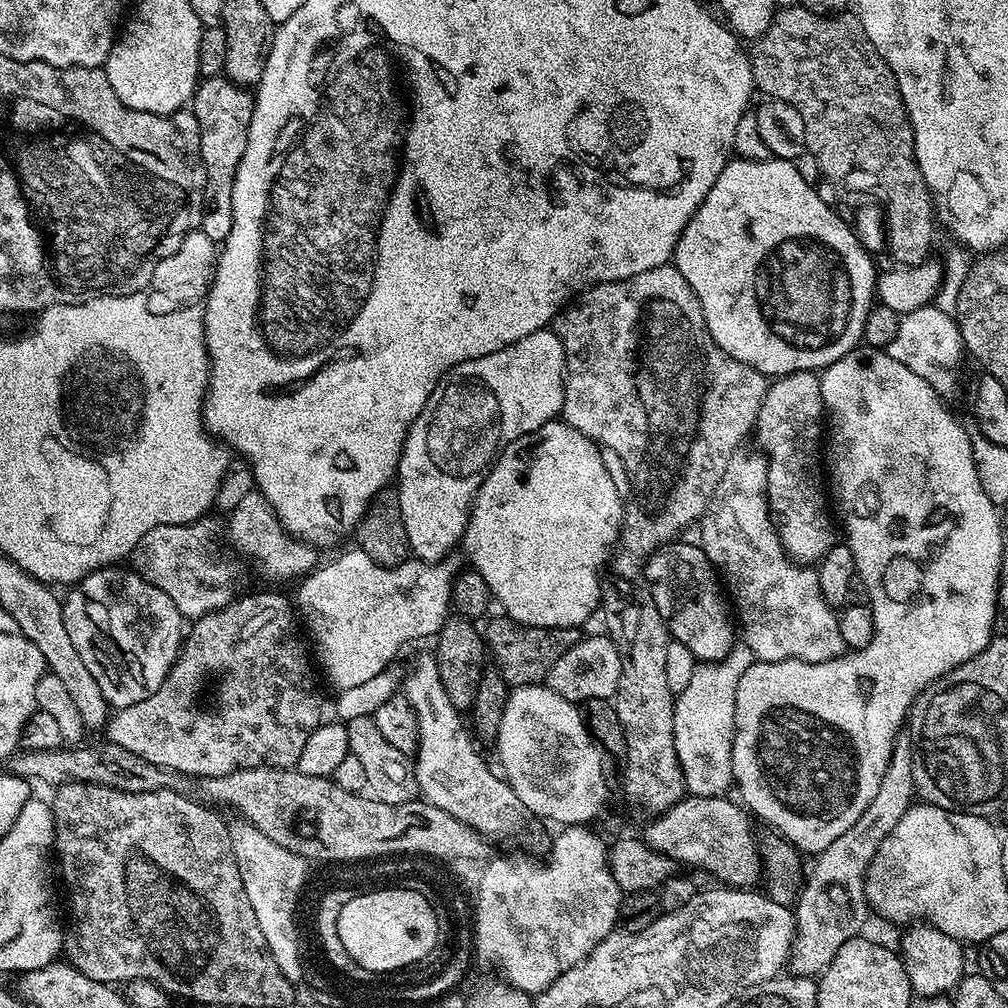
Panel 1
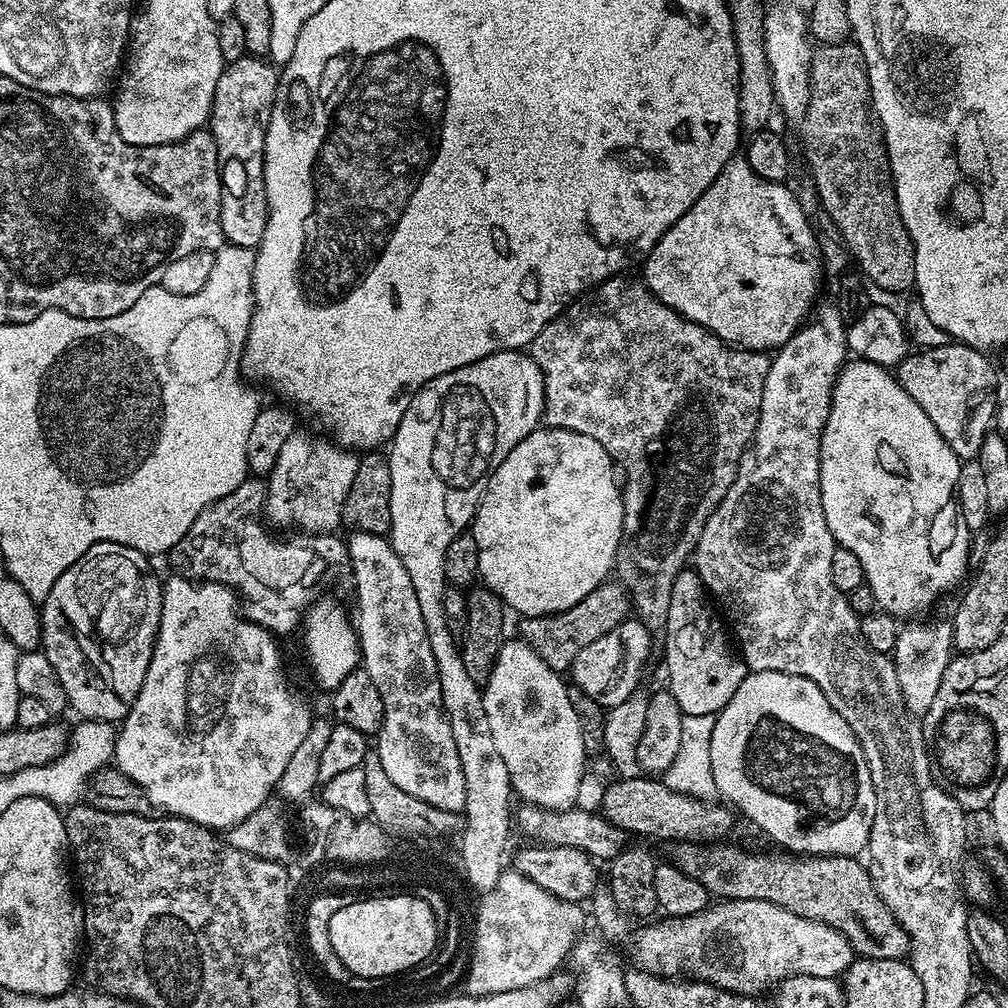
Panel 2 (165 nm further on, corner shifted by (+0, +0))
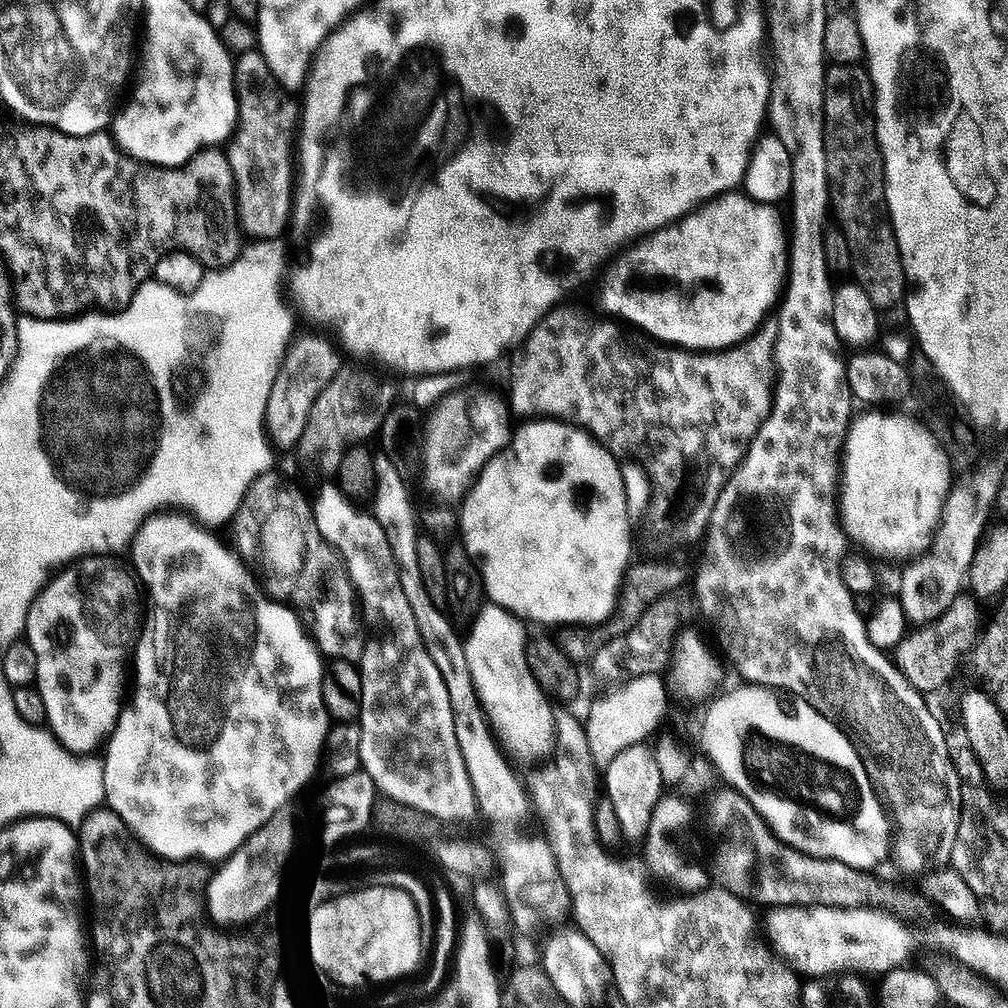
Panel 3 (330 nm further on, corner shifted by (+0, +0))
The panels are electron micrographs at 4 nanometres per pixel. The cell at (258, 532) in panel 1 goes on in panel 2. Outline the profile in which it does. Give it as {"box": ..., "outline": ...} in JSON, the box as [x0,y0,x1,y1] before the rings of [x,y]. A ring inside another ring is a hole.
{"box":[264,430,360,534],"outline":[[[297,430],[292,432],[282,445],[278,462],[274,462],[274,470],[266,477],[268,497],[264,503],[264,515],[273,529],[288,528],[284,530],[295,530],[300,534],[332,534],[337,531],[336,527],[341,527],[346,494],[350,494],[350,486],[354,486],[360,456],[355,451],[341,448],[325,436],[315,436],[312,432]]]}

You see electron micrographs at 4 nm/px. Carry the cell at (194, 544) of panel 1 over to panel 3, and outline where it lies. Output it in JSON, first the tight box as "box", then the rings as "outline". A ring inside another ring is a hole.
{"box":[230,472,366,662],"outline":[[[263,472],[258,478],[254,478],[248,493],[244,495],[244,501],[230,521],[231,547],[235,548],[237,556],[252,569],[268,595],[296,609],[301,621],[310,629],[316,647],[325,657],[358,662],[364,654],[366,625],[362,619],[356,588],[344,569],[344,561],[328,545],[326,538],[318,534],[309,497],[304,497],[298,485],[291,484],[286,477],[279,476],[278,472]]]}

